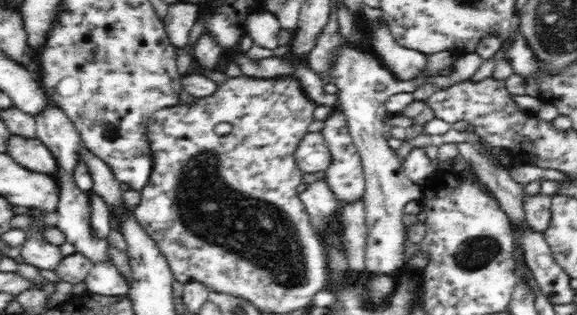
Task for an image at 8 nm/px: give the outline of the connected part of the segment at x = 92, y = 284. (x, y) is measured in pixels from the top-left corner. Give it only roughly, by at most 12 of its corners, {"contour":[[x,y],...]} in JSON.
{"contour":[[111,262],[93,264],[87,291],[103,296],[127,295],[130,284]]}

